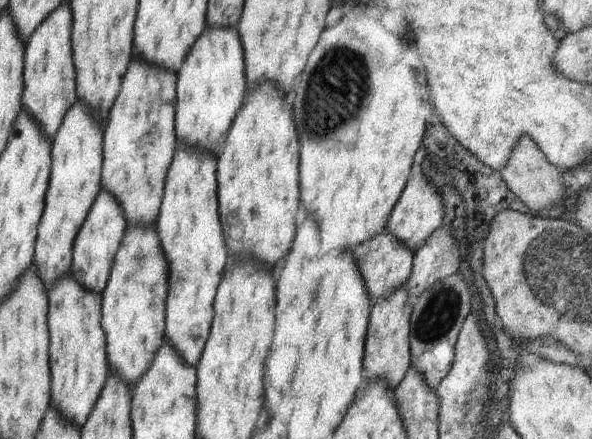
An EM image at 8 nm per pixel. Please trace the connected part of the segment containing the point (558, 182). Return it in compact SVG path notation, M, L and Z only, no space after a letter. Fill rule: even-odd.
M528 135L519 137L509 152L504 166L497 173L505 182L507 189L531 211L537 211L553 204L561 204L564 199L561 196L564 193L561 170L545 159Z

